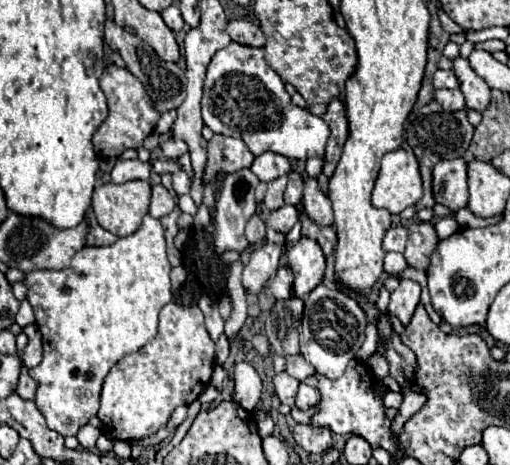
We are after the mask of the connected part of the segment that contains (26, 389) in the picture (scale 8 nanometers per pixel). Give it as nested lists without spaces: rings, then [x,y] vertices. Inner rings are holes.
[[[23,366],[21,378],[19,378],[19,386],[17,386],[17,394],[19,394],[21,398],[33,400],[33,398],[35,398],[35,388],[37,388],[37,382],[29,376],[29,368]]]

